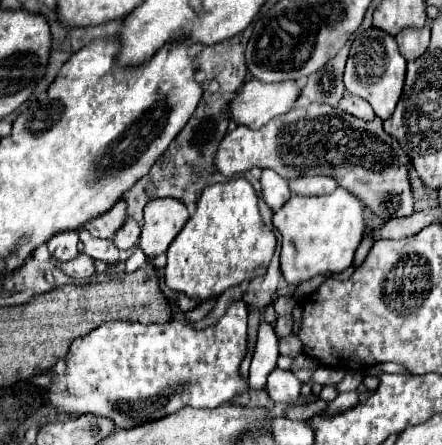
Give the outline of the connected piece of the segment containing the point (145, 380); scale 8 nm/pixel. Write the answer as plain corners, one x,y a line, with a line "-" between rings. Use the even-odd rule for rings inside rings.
233,301
225,315
205,329
195,329
187,319
161,325
109,321
71,343
69,353
49,369
51,385
45,393
61,415
117,419
117,427
131,429
187,405
213,409
247,393
249,385
239,373
245,351
247,305
243,301

